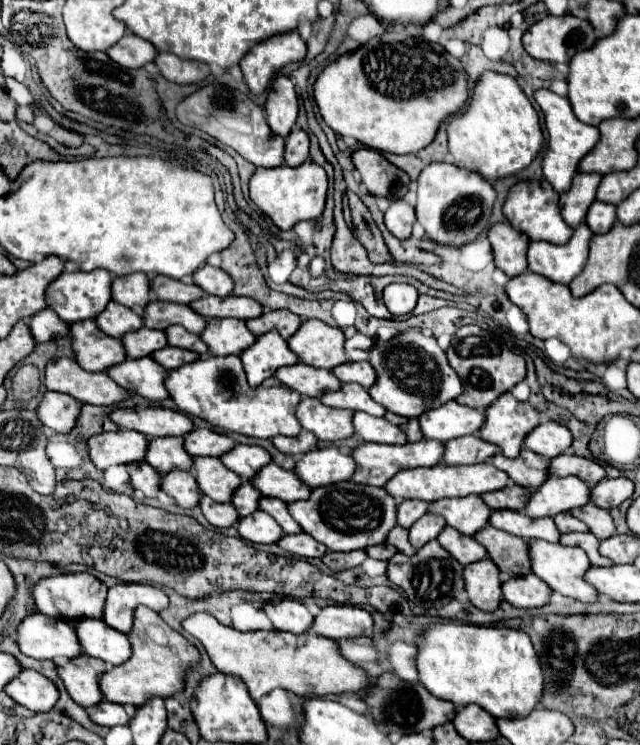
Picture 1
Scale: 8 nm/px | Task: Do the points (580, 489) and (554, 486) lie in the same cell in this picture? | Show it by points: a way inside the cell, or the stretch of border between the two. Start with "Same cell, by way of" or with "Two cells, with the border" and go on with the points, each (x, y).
Same cell, by way of (567, 490)

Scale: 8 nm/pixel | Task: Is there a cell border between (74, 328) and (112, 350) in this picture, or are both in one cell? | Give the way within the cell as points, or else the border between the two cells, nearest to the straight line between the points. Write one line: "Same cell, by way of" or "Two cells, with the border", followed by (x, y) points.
Same cell, by way of (110, 352)

